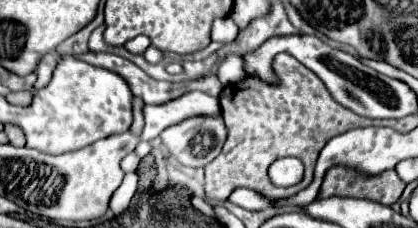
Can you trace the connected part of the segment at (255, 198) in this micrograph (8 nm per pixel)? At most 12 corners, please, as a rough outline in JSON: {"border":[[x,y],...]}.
{"border":[[235,188],[233,204],[247,210],[271,208],[271,200],[249,188]]}

